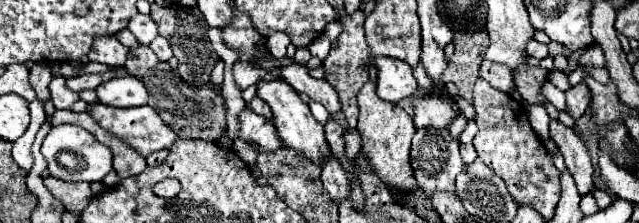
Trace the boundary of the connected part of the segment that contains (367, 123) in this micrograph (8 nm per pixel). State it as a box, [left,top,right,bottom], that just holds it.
[356,81,418,203]

